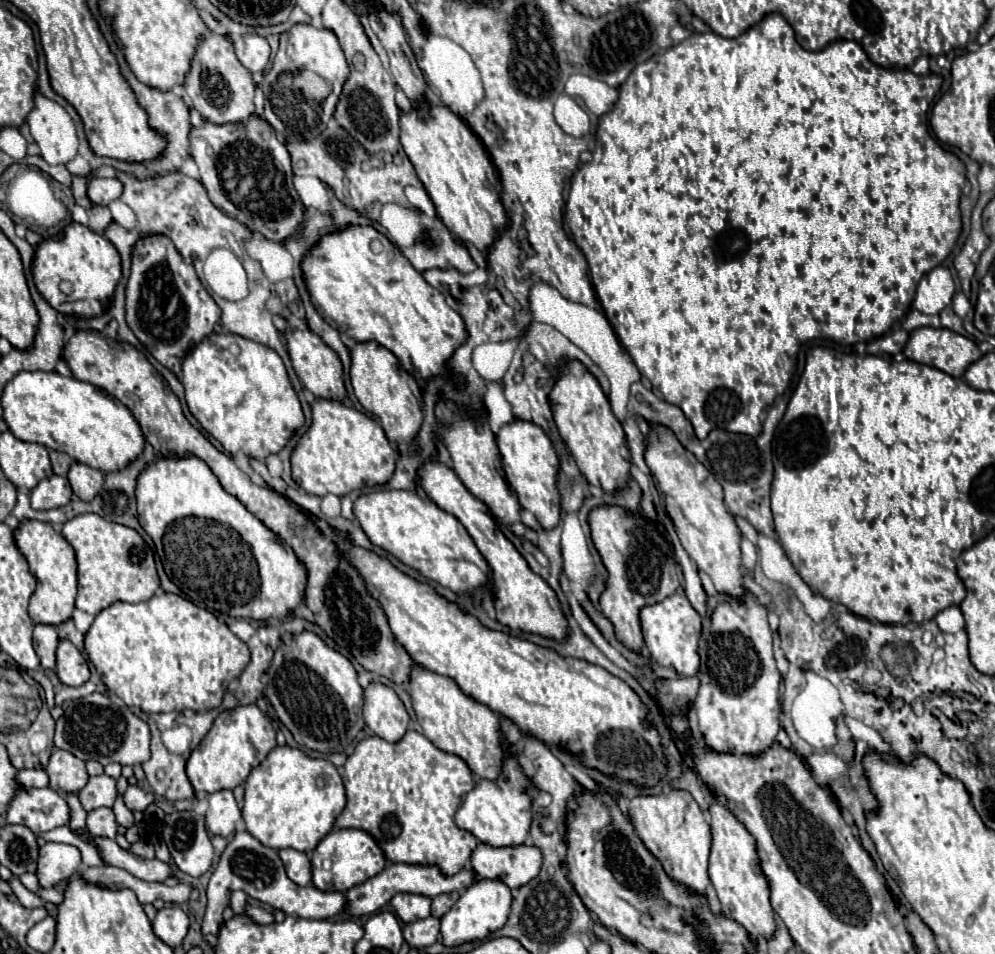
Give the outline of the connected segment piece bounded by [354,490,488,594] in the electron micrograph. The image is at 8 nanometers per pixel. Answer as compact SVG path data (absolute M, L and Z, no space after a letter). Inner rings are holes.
M378 490L362 494L354 502L354 516L372 544L452 592L472 592L474 588L484 588L484 582L488 582L488 564L460 520L438 508L432 500L422 500L416 490Z

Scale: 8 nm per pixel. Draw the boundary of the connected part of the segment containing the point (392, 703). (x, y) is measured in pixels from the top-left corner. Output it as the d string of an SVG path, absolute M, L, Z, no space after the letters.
M372 682L364 688L364 722L376 736L398 742L408 730L410 716L392 688Z

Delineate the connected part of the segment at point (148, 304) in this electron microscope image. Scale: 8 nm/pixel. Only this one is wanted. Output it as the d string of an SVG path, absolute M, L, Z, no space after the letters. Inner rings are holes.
M148 234L132 246L132 268L126 284L126 322L148 352L168 370L180 374L184 354L194 346L194 338L212 334L220 320L220 308L206 292L192 264L186 264L162 234Z

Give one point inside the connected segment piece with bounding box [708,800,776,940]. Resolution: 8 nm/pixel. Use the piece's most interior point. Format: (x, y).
(734, 868)

